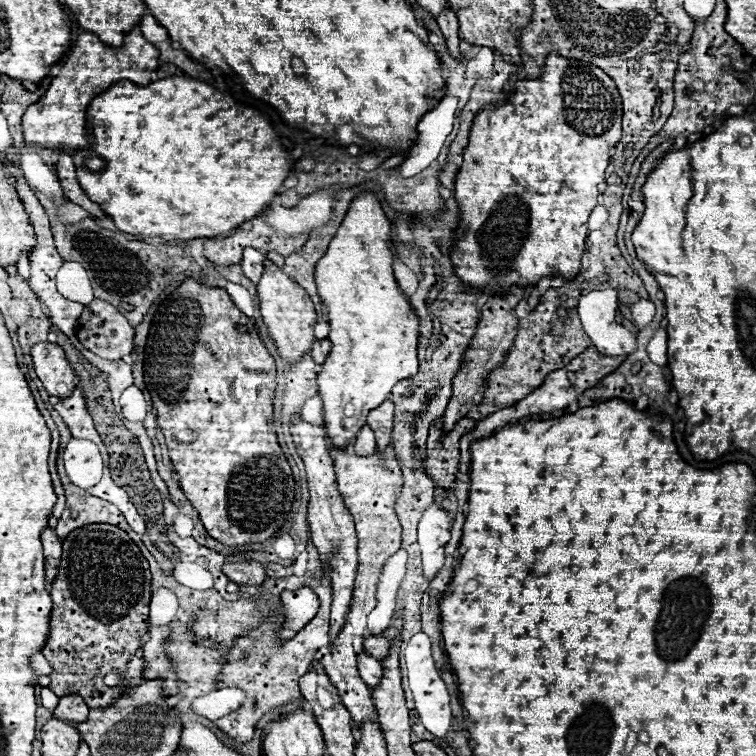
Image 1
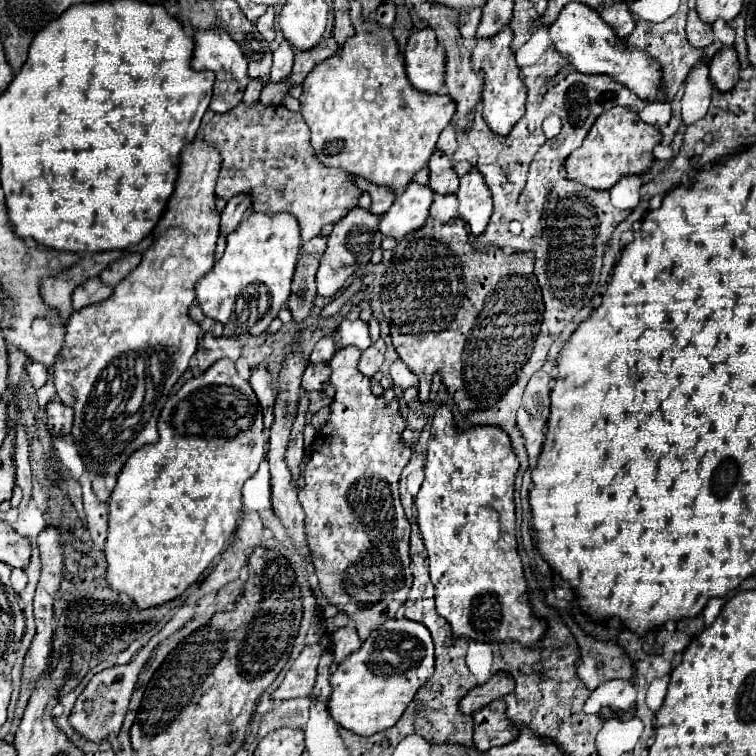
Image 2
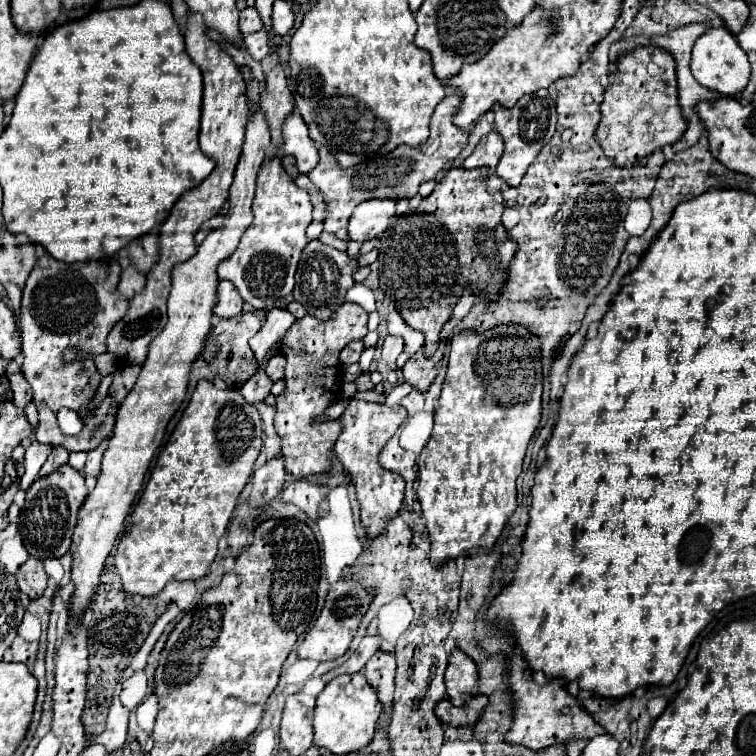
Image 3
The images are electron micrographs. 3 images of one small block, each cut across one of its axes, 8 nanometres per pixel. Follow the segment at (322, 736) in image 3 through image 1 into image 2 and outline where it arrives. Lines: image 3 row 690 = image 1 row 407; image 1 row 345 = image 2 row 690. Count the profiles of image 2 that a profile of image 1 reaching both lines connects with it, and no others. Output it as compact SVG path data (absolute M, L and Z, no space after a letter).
M408 618L386 620L352 656L340 662L330 676L332 694L328 710L342 728L358 736L372 736L396 724L418 688L424 686L432 674L434 642L428 628Z

